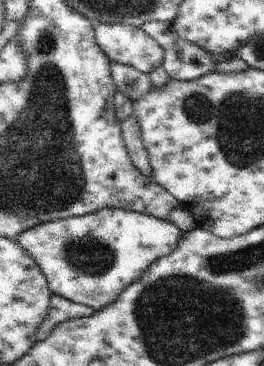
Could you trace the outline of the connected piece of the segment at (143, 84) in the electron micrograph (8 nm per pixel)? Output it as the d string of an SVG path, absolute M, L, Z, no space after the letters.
M111 62L110 64L116 88L119 92L125 94L129 101L136 102L148 94L152 83L146 73L117 62Z

